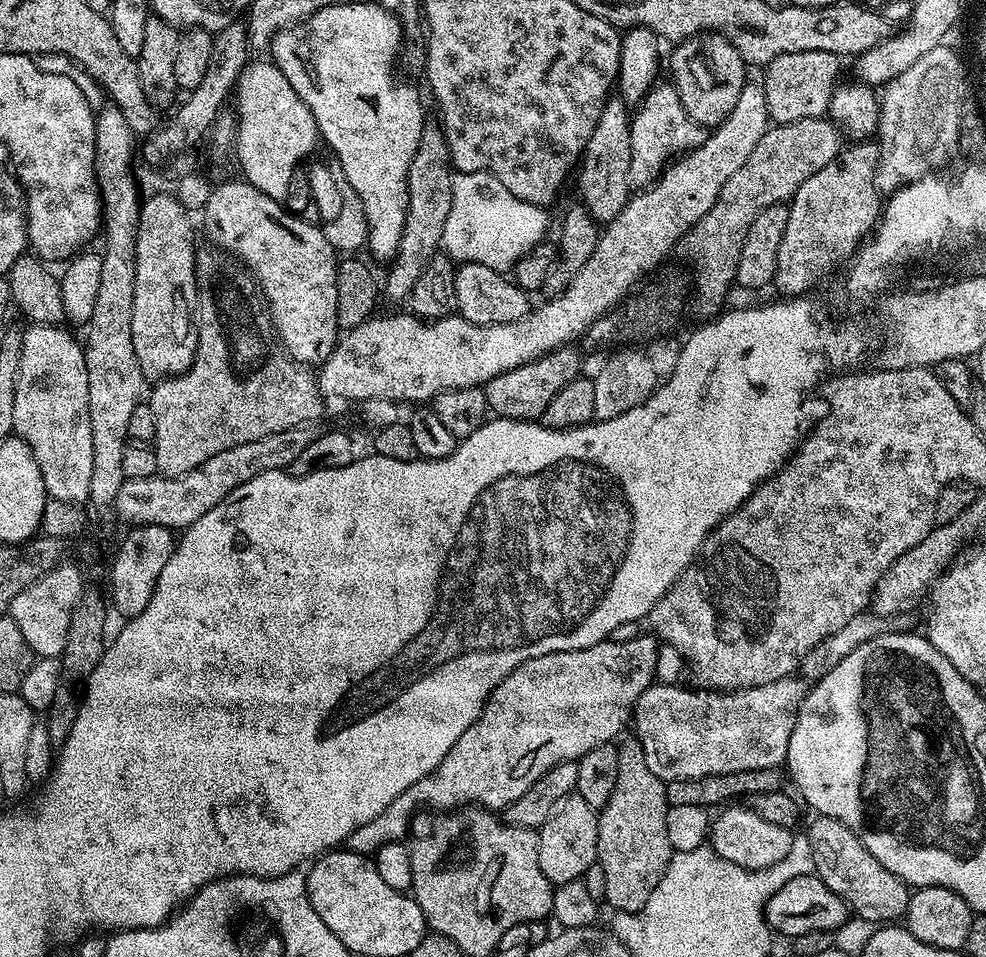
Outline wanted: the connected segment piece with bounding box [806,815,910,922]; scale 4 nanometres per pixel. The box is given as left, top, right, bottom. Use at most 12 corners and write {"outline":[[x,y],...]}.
{"outline":[[817,815],[815,875],[862,919],[899,921],[909,885]]}

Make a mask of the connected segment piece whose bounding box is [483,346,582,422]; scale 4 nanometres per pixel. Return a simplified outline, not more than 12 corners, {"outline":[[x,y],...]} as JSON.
{"outline":[[555,348],[483,385],[489,413],[539,421],[581,375],[581,353]]}

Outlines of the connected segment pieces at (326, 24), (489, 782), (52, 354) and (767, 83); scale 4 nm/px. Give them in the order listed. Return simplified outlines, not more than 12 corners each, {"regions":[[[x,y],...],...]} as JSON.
{"regions":[[[333,2],[276,33],[314,114],[396,257],[426,123],[392,80],[401,21]],[[655,635],[522,662],[429,776],[354,830],[371,857],[425,806],[506,809],[613,743]],[[64,326],[20,342],[14,432],[49,497],[88,500],[88,371]],[[826,50],[763,69],[769,121],[824,116],[841,79]]]}

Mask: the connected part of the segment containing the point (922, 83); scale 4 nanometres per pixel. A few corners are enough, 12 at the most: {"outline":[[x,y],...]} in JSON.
{"outline":[[935,48],[880,101],[876,185],[933,175],[965,95],[961,59]]}

